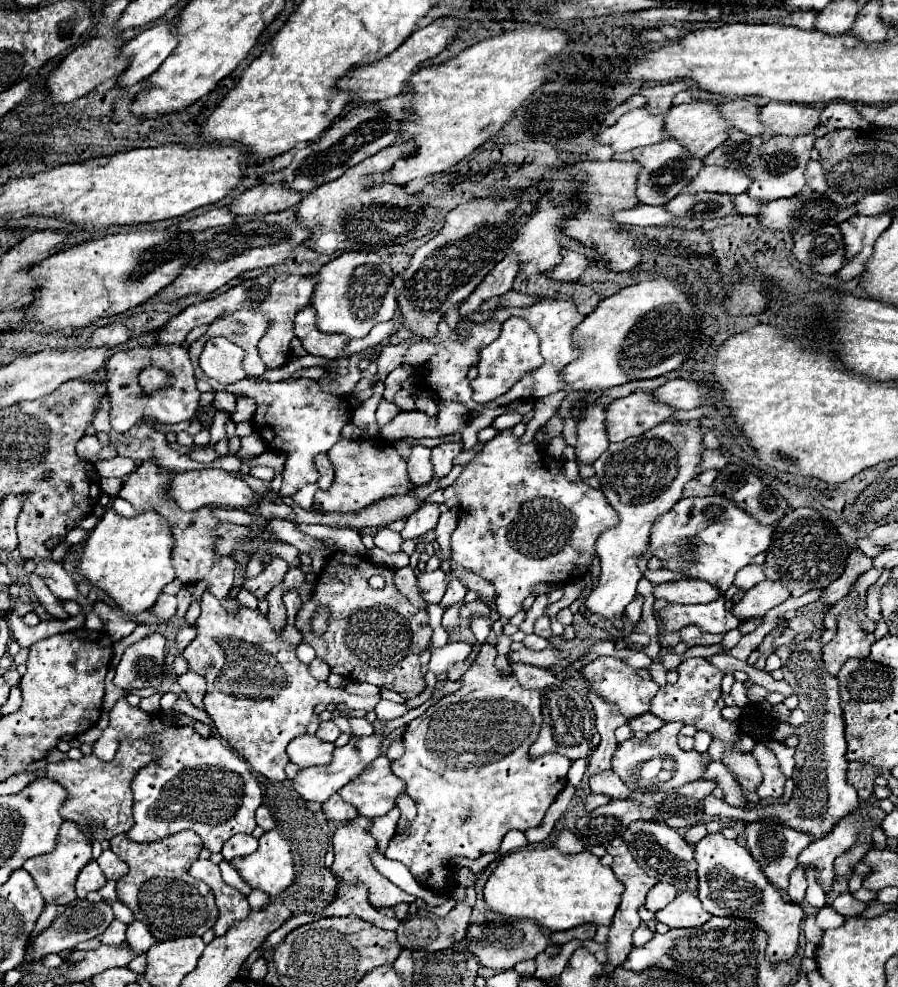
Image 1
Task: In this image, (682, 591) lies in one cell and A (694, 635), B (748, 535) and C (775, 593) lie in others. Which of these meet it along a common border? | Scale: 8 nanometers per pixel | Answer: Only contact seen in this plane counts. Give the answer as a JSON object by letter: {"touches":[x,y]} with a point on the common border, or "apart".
{"A":"apart","B":{"touches":[706,582]},"C":"apart"}

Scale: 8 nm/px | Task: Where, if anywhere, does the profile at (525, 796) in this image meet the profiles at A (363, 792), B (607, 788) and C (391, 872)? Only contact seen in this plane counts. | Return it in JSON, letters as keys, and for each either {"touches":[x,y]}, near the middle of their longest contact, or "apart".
{"A":{"touches":[398,776]},"B":"apart","C":{"touches":[406,868]}}

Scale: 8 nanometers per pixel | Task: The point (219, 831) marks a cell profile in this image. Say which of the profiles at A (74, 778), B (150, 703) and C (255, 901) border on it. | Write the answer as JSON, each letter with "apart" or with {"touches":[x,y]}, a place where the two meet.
{"A":{"touches":[135,774]},"B":{"touches":[148,712]},"C":"apart"}

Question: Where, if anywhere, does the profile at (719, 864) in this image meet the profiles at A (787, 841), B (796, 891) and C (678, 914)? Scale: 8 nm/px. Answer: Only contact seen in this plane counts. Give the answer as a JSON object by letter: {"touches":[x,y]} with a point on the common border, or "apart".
{"A":{"touches":[761,867]},"B":{"touches":[795,902]},"C":{"touches":[702,905]}}

